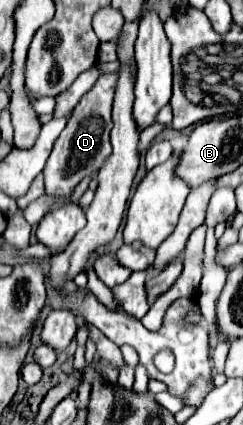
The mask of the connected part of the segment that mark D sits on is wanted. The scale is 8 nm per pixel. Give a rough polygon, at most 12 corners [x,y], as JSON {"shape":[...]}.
{"shape":[[116,81],[74,107],[44,167],[46,193],[70,195],[112,153]]}

